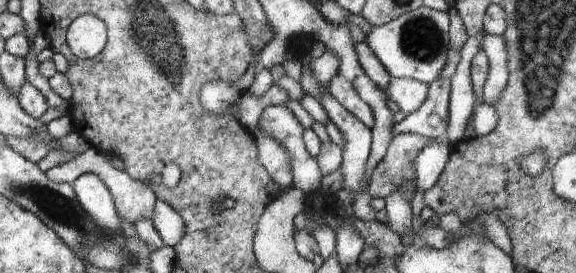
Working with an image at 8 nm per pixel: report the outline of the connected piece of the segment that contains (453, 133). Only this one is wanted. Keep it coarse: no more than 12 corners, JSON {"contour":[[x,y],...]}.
{"contour":[[488,35],[469,36],[451,77],[447,134],[452,144],[465,139],[475,107],[471,63]]}

